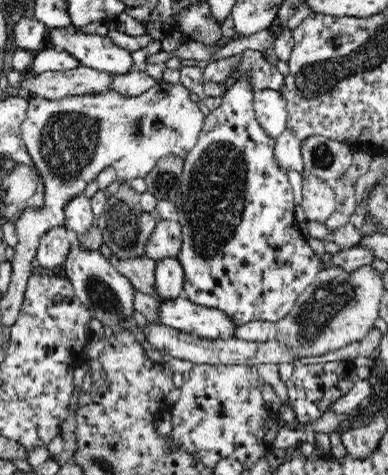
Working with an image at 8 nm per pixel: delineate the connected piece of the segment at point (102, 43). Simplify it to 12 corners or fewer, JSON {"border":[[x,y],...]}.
{"border":[[51,28],[49,42],[81,66],[128,74],[131,52],[83,28]]}

